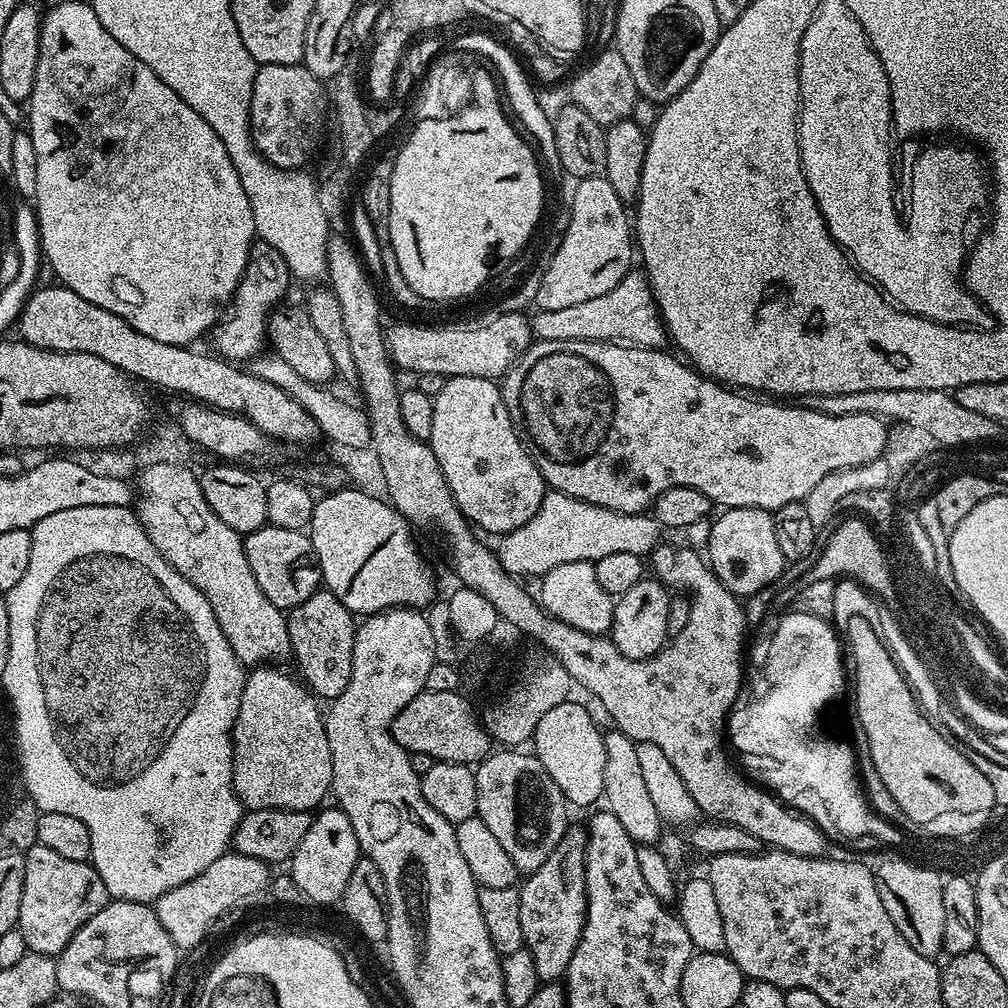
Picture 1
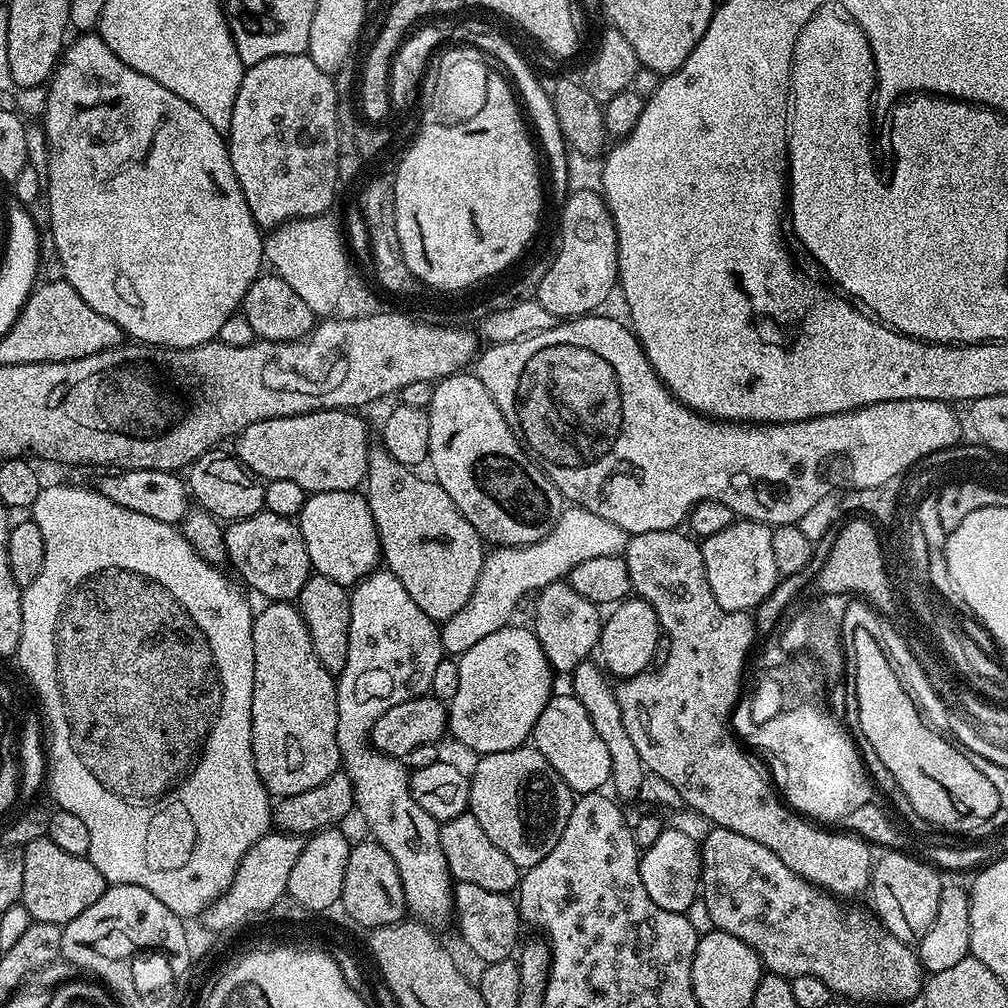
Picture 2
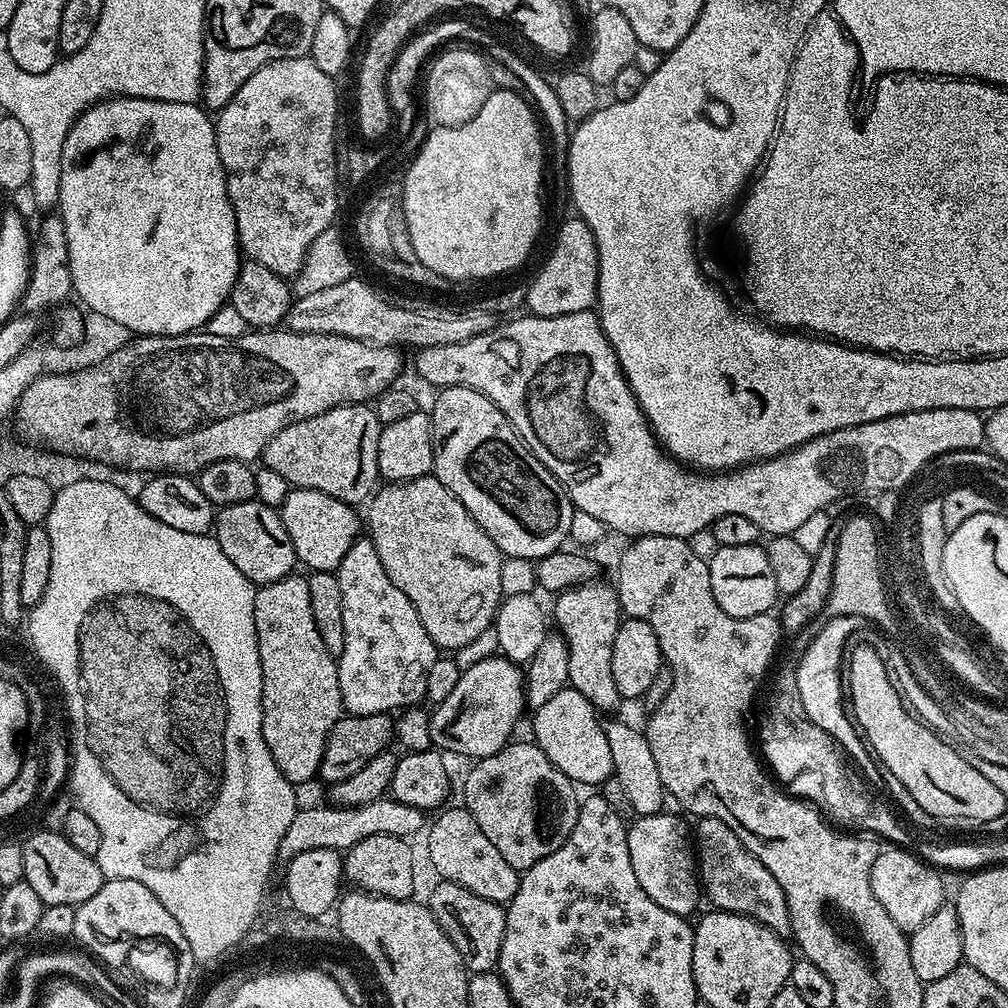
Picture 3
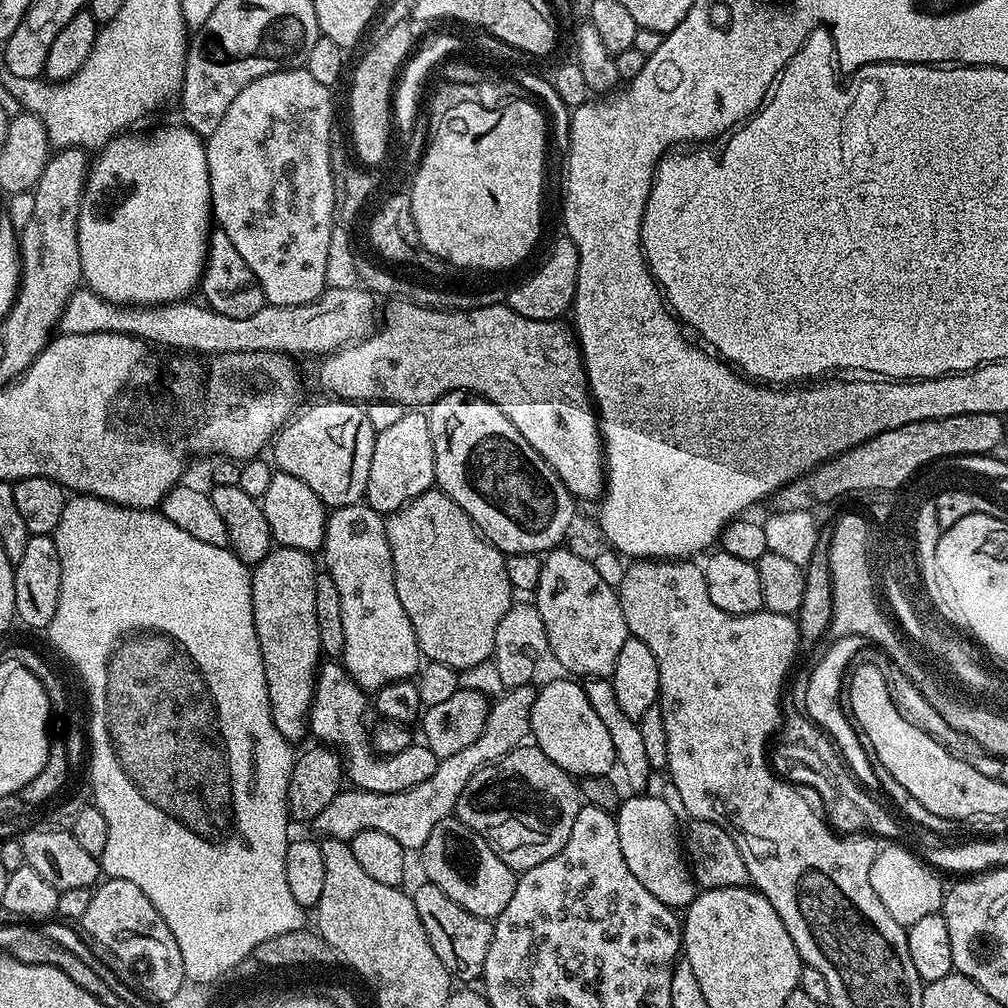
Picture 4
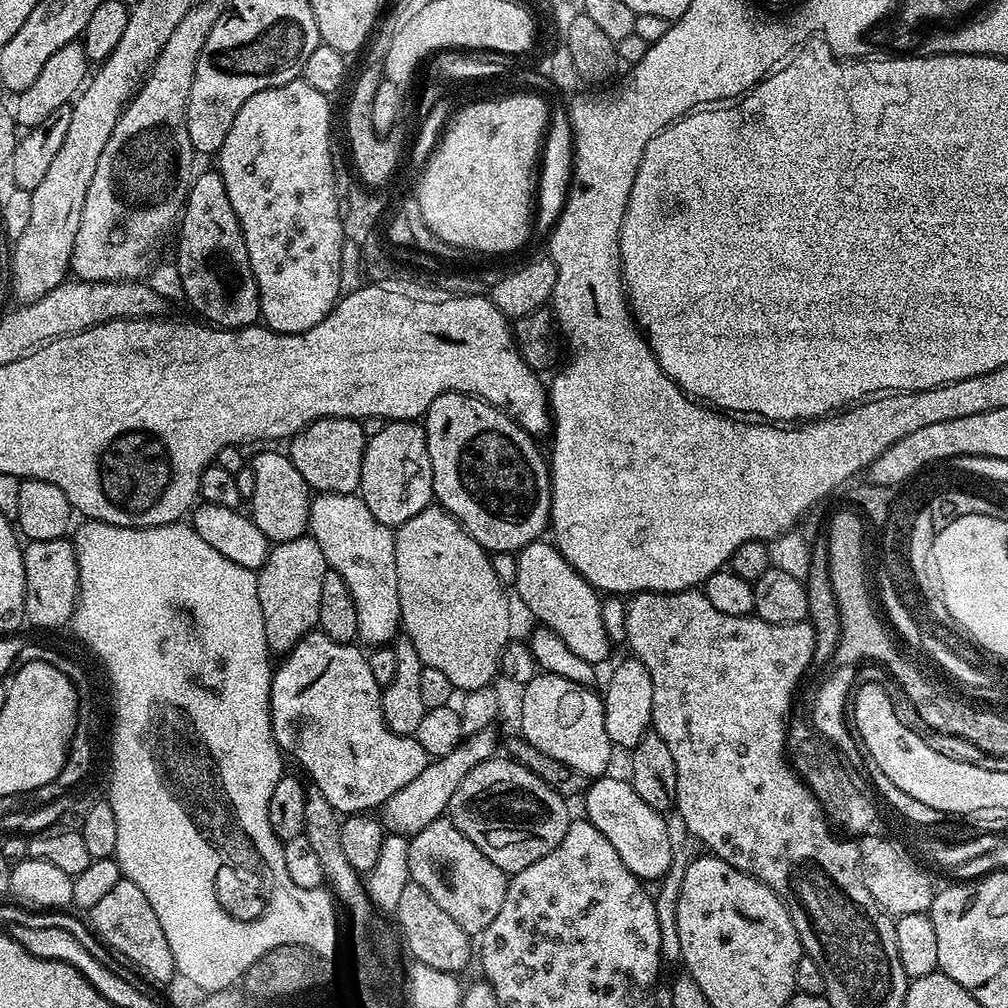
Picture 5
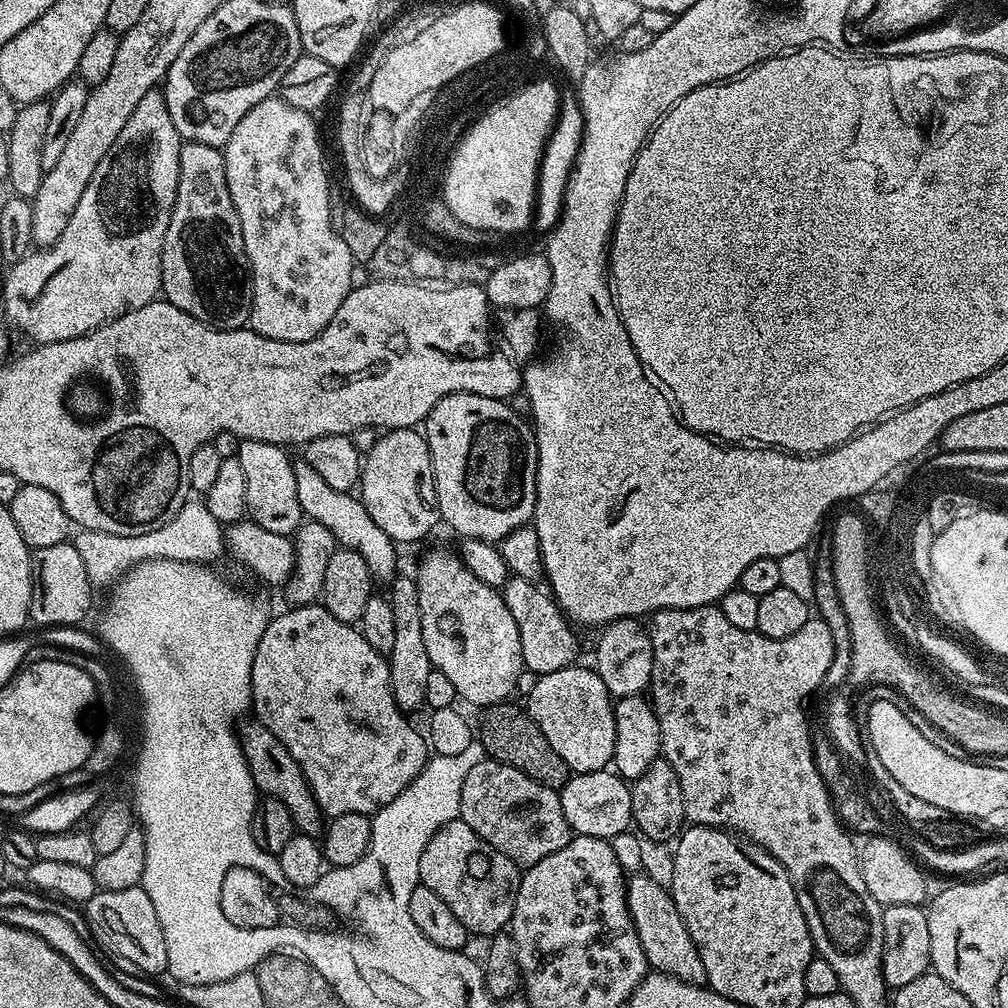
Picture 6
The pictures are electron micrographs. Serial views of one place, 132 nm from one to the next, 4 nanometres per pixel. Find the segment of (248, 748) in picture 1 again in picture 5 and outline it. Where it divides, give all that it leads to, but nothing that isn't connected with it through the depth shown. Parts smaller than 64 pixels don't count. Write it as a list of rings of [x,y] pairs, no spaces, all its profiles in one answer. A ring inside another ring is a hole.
[[[305,534],[269,547],[267,562],[256,572],[258,606],[262,608],[269,653],[287,654],[307,632],[317,627],[322,578],[329,571],[326,558],[322,558],[322,549],[311,535]]]

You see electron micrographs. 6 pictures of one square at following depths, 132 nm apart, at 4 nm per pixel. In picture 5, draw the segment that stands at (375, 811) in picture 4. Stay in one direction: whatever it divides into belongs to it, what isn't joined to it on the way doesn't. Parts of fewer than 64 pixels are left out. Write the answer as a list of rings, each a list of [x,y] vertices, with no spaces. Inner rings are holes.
[[[489,726],[474,732],[474,736],[467,737],[463,742],[457,744],[445,756],[435,757],[410,782],[407,786],[402,786],[394,798],[390,798],[382,809],[382,823],[389,833],[399,834],[405,838],[411,838],[416,833],[426,830],[430,822],[441,819],[448,811],[450,798],[454,798],[454,790],[458,790],[458,785],[462,783],[462,778],[474,770],[482,762],[493,759],[496,752],[496,732],[495,727]]]

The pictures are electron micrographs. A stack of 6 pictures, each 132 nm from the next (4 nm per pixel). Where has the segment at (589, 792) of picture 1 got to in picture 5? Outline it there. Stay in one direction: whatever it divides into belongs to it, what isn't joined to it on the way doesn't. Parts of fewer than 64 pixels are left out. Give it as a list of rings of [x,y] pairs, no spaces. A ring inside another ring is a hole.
[[[540,672],[528,684],[523,685],[520,696],[520,728],[523,737],[535,745],[550,758],[556,758],[558,762],[582,774],[599,778],[609,771],[608,763],[612,760],[614,745],[606,732],[606,718],[604,717],[604,702],[599,695],[592,693],[593,689],[587,684],[570,682],[570,678]]]

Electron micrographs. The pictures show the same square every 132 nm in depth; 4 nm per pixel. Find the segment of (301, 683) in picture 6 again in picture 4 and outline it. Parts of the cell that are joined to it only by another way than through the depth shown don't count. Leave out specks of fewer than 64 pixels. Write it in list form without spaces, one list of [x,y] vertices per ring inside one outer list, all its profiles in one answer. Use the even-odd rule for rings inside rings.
[[[340,662],[321,663],[316,673],[316,689],[312,695],[312,709],[308,712],[308,732],[316,735],[321,745],[331,746],[346,761],[346,776],[357,788],[390,794],[410,790],[418,782],[426,782],[434,774],[438,759],[423,743],[413,742],[402,754],[380,756],[371,747],[356,748],[356,716],[370,704],[363,688],[359,688]]]

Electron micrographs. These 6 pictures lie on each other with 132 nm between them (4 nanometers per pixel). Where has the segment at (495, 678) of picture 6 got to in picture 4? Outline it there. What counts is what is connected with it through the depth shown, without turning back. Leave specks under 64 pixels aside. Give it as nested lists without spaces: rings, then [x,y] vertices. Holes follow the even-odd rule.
[[[439,490],[426,491],[418,498],[414,498],[404,508],[400,508],[396,512],[391,513],[385,519],[384,529],[386,530],[386,538],[390,542],[390,554],[392,555],[392,565],[394,566],[394,590],[398,594],[398,602],[402,602],[402,610],[406,610],[406,618],[410,618],[410,626],[414,626],[416,644],[420,647],[421,657],[425,661],[433,660],[434,662],[442,662],[446,666],[457,670],[469,668],[470,666],[478,666],[478,662],[486,662],[487,660],[493,659],[498,624],[502,621],[502,616],[510,610],[514,603],[514,589],[510,578],[506,574],[505,553],[499,552],[480,533],[475,522],[466,514],[466,510],[462,510],[462,506],[458,506],[458,502],[454,502],[445,492]]]

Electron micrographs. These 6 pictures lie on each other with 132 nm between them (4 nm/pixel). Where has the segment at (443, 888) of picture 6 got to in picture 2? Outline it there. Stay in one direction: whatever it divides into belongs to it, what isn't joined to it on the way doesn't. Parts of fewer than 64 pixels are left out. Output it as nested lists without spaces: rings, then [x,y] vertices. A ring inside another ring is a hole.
[[[471,811],[463,812],[458,818],[450,818],[440,824],[440,841],[442,854],[446,854],[446,864],[453,881],[474,882],[474,886],[482,886],[486,890],[506,892],[517,891],[522,870],[490,842],[490,837],[482,831],[478,818],[474,818]]]

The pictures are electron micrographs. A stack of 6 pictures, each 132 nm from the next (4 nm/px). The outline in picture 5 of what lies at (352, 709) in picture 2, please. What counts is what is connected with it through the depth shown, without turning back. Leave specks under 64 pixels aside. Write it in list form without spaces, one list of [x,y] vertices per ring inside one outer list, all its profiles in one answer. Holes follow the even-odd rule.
[[[322,492],[312,496],[312,505],[308,511],[308,532],[313,540],[318,542],[318,547],[322,549],[322,558],[326,558],[329,569],[337,572],[342,578],[342,582],[346,582],[346,586],[350,590],[350,598],[354,598],[354,610],[358,612],[358,637],[361,641],[365,640],[368,646],[388,646],[395,641],[400,627],[400,607],[398,606],[398,570],[394,566],[394,542],[396,541],[396,533],[393,529],[387,528],[382,522],[378,522],[378,518],[374,518],[374,514],[370,514],[370,506],[366,506],[366,502],[359,494],[334,494],[333,492]]]

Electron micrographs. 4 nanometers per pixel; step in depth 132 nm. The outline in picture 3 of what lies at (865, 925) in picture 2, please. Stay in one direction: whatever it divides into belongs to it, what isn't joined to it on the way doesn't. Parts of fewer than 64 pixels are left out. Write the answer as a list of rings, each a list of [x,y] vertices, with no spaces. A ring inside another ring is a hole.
[[[701,816],[695,823],[694,856],[698,861],[698,879],[707,903],[709,900],[713,909],[722,912],[752,916],[780,937],[787,937],[792,931],[788,899],[782,894],[782,886],[778,886],[774,874],[770,874],[770,870],[766,870],[766,866],[762,866],[746,846],[742,846],[738,834],[734,834],[726,822]]]

